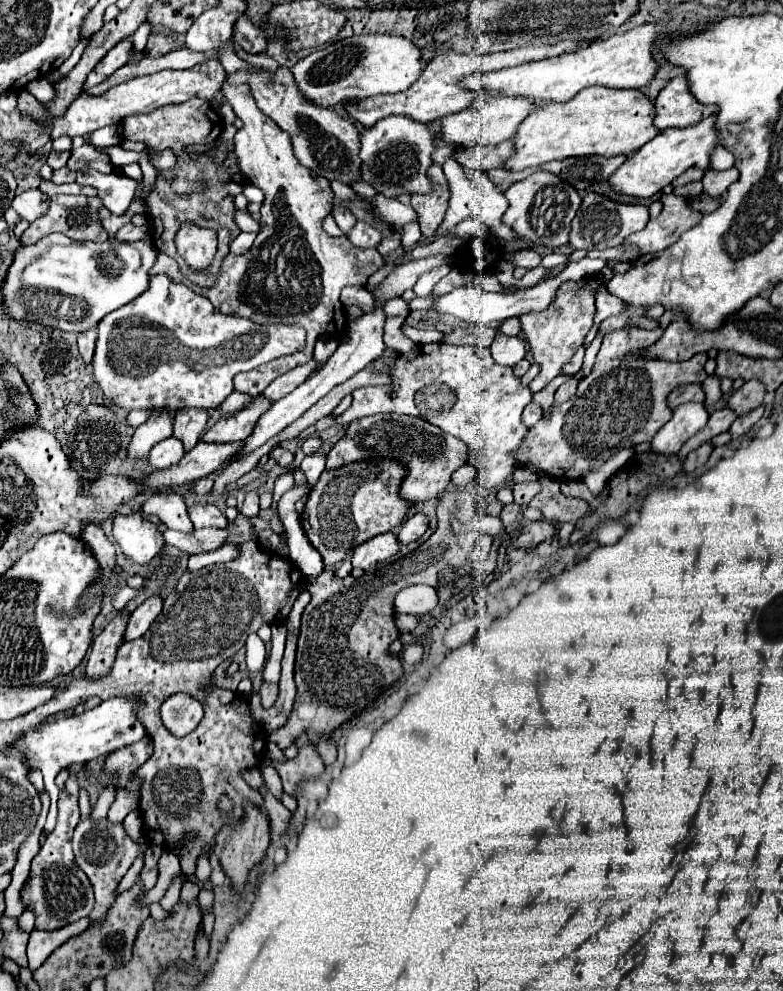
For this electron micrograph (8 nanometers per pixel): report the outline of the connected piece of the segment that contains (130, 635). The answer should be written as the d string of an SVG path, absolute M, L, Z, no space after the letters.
M160 595L146 599L146 601L144 601L142 605L138 605L138 607L134 609L134 613L130 615L122 639L124 639L124 641L134 641L134 639L142 637L142 635L148 631L148 627L152 625L152 621L160 615L160 611L162 611L162 597L160 597Z

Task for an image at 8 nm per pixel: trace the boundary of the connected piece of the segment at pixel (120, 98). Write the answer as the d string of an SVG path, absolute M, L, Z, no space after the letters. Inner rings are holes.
M208 59L204 63L198 63L190 69L164 69L158 73L150 73L144 77L136 77L130 79L122 85L112 87L110 91L106 91L100 97L88 97L88 95L80 95L70 109L66 111L64 117L60 119L52 119L52 139L60 137L60 135L90 135L92 131L104 127L104 125L114 125L120 123L124 117L128 117L130 113L150 113L154 109L160 109L164 105L172 105L172 103L184 103L192 97L202 97L206 101L210 101L220 89L222 83L226 81L226 71L222 69L222 65L214 59Z

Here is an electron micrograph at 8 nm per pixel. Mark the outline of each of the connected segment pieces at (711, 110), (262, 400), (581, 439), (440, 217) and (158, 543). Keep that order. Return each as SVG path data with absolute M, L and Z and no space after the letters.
M684 75L674 77L654 101L654 127L664 131L666 127L694 125L696 121L714 115L718 107L702 105L688 91L688 81Z
M254 397L254 401L250 401L250 405L242 407L240 411L232 413L230 417L220 417L214 427L210 427L202 441L208 441L208 443L230 443L230 441L240 441L240 439L246 439L250 437L254 425L258 423L260 415L264 411L270 409L270 399L268 397Z
M626 327L606 333L590 375L578 383L574 397L560 405L552 405L548 419L540 419L526 433L516 451L518 463L534 465L540 473L554 479L580 479L584 473L598 469L620 449L650 441L672 417L668 407L670 391L706 379L706 353L698 353L690 361L680 363L640 355L640 351L654 345L662 333L662 327L652 331Z
M434 163L428 169L428 179L432 183L432 191L426 195L412 193L410 205L418 215L418 223L422 229L422 235L434 235L440 223L444 221L446 209L448 209L448 197L450 197L450 187L444 177L442 165Z
M140 510L134 515L118 515L114 519L114 539L120 549L136 563L150 563L164 545L164 537L156 525L146 521Z

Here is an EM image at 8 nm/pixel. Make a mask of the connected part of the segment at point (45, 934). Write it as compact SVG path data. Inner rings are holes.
M88 917L70 923L66 927L60 927L56 931L32 931L30 941L28 941L28 969L36 971L54 949L58 949L62 943L66 943L70 937L80 935L90 927Z

